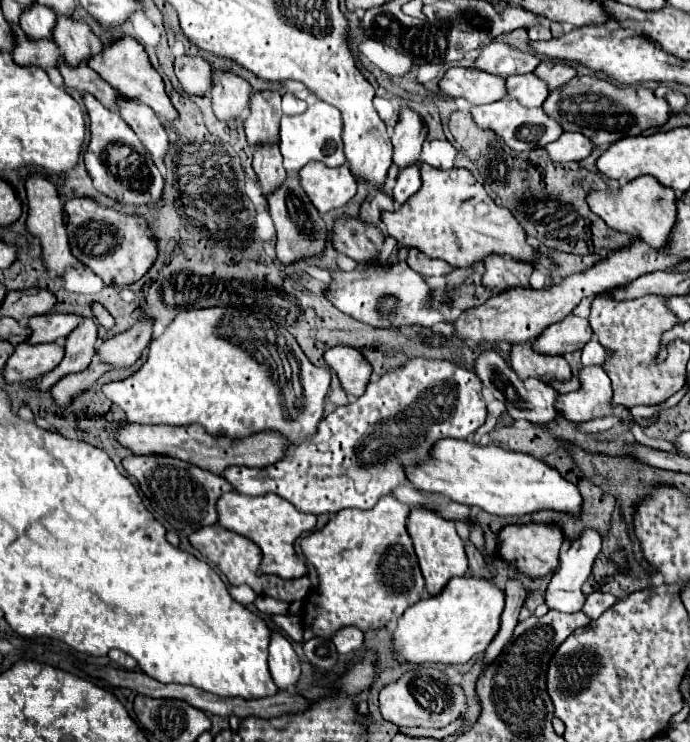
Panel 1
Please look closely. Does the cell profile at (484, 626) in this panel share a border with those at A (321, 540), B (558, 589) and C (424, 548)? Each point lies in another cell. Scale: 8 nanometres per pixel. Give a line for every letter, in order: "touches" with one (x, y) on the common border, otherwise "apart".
A: touches (409, 606)
B: apart
C: touches (445, 586)

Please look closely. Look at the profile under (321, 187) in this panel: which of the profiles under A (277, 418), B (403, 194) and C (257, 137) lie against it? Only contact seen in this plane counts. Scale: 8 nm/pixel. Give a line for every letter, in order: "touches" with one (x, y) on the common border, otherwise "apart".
A: apart
B: apart
C: apart

